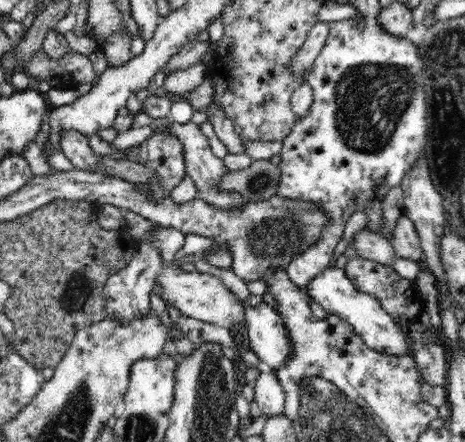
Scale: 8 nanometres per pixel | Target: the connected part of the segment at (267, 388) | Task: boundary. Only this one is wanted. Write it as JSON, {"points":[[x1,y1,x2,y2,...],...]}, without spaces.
{"points":[[273,372,261,373,254,387,255,401,259,405,262,414,268,417,285,415,286,396,280,380]]}

